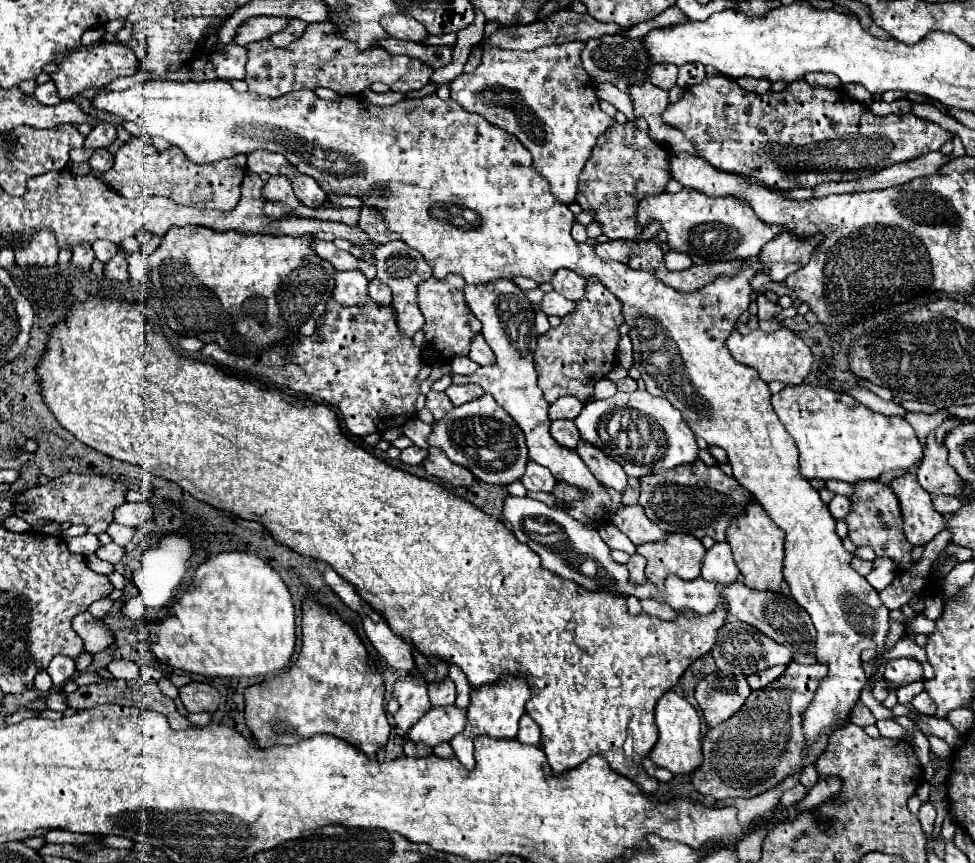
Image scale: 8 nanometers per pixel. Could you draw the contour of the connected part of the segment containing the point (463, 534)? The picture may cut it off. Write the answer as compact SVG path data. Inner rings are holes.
M93 297L81 305L73 305L73 311L69 315L69 321L63 325L57 325L51 333L51 341L47 343L49 353L45 355L41 367L37 369L43 385L43 399L53 411L55 419L71 431L79 441L85 445L115 457L125 463L135 463L147 469L149 473L175 481L181 485L187 493L197 497L199 501L209 503L215 509L233 513L241 519L253 519L263 523L269 533L285 543L289 549L325 561L329 563L345 581L353 583L357 587L357 593L377 611L385 617L393 633L401 635L401 639L409 641L413 647L417 647L425 657L437 657L445 661L447 665L457 665L465 673L471 689L479 689L483 685L491 685L501 679L501 675L517 675L527 681L531 689L531 699L526 703L526 713L541 727L541 747L547 755L549 767L553 775L561 775L577 765L581 761L587 761L593 755L601 755L607 759L609 767L627 777L631 783L639 785L639 789L645 795L653 795L659 787L659 781L649 777L641 765L641 761L647 757L647 753L653 749L657 741L657 725L653 719L653 709L659 701L659 697L675 687L683 671L701 655L709 653L715 643L717 629L725 623L727 609L719 607L709 615L697 615L693 611L681 611L675 621L661 621L651 615L629 615L625 599L613 597L607 591L587 591L575 581L563 579L547 569L541 567L541 561L537 553L533 553L525 543L519 543L513 533L495 517L479 511L475 505L471 505L465 499L455 497L453 493L445 491L441 485L409 475L401 469L395 469L381 459L367 453L363 447L357 447L353 441L349 441L345 435L341 435L339 423L335 413L323 405L313 403L309 399L297 399L291 395L281 393L279 389L267 389L261 381L249 377L249 375L227 375L223 369L217 369L211 363L185 359L183 355L175 353L171 345L167 343L159 323L157 313L143 303L123 303L123 301L105 301L99 297Z

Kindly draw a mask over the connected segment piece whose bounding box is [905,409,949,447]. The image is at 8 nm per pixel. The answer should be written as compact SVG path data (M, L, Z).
M939 409L935 413L907 413L905 419L907 423L915 429L917 437L919 437L919 443L925 447L925 439L927 435L937 427L941 425L945 419L949 417L949 411L947 409Z

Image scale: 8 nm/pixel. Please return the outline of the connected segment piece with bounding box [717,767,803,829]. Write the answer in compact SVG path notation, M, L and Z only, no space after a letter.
M803 767L797 769L795 773L787 775L779 785L775 785L773 789L769 789L769 791L757 795L757 797L749 797L749 799L737 797L737 799L733 799L733 801L721 801L721 803L717 803L717 807L729 807L729 805L737 807L737 811L739 811L739 815L737 815L737 817L739 817L739 823L743 825L743 829L747 829L749 823L755 821L759 815L771 813L771 811L779 805L783 793L785 793L787 789L793 789L793 787L799 785L801 771L803 771Z

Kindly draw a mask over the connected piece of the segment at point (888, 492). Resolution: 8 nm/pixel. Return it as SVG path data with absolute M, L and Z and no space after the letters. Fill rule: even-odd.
M859 481L855 483L855 493L851 497L851 513L845 519L849 527L849 539L857 547L871 547L877 557L889 557L895 561L899 571L913 569L911 561L911 545L903 535L903 519L899 511L899 501L889 485L877 481Z

